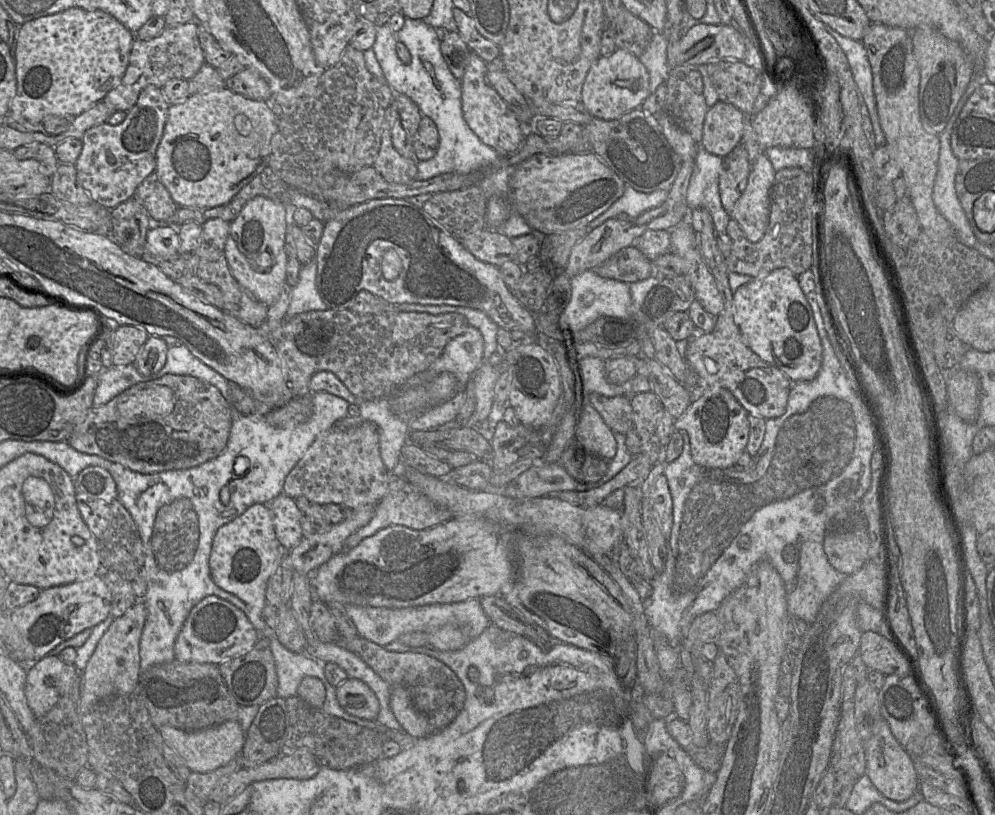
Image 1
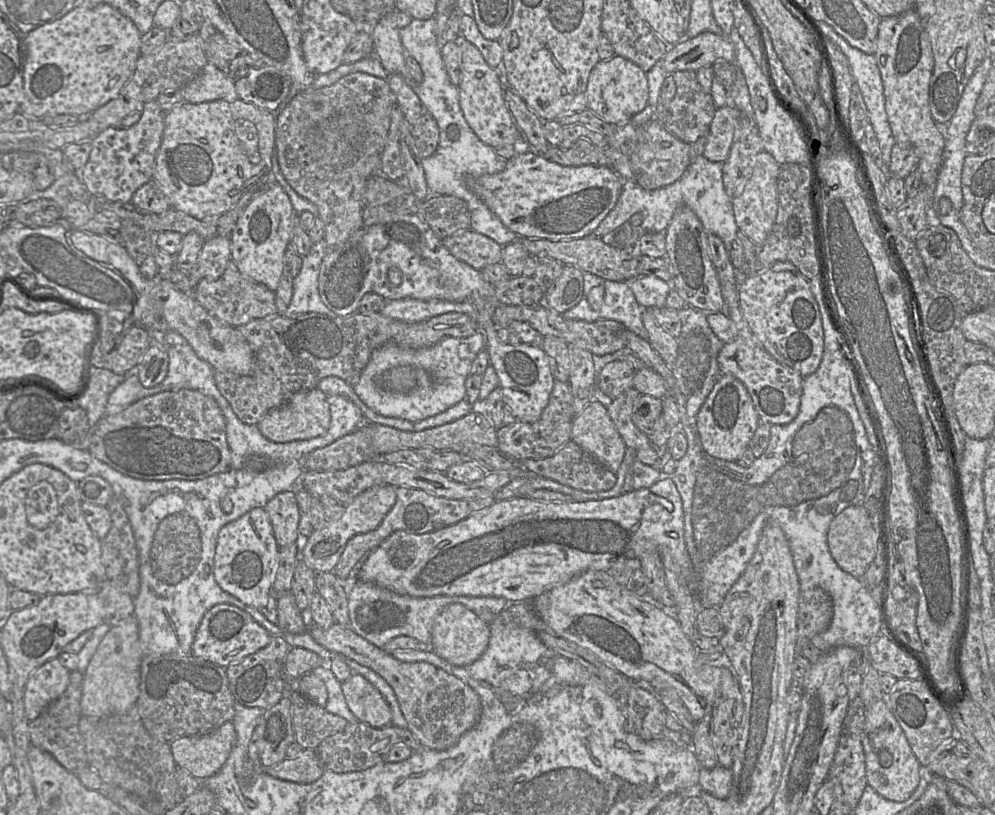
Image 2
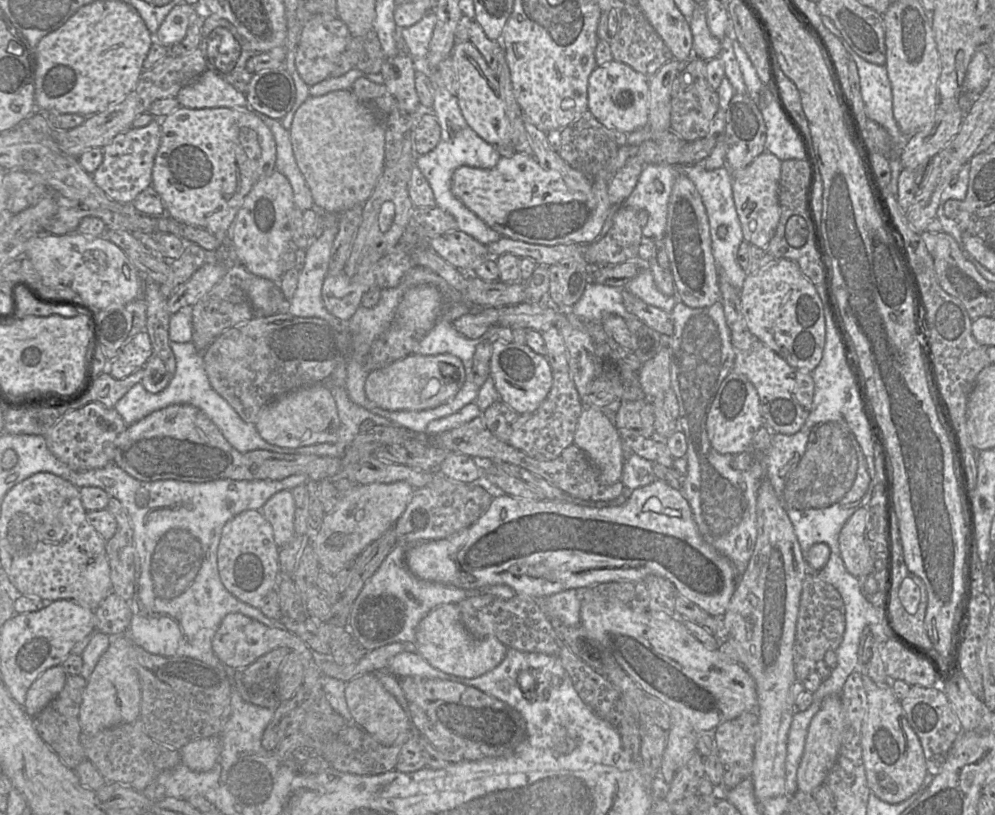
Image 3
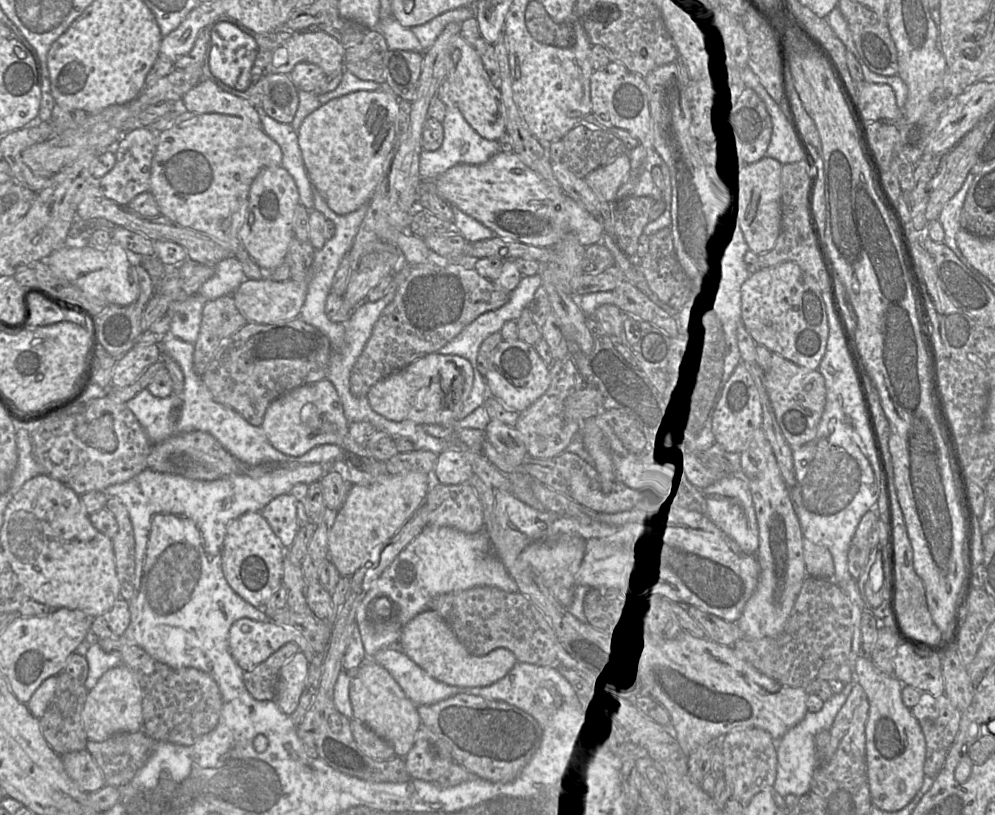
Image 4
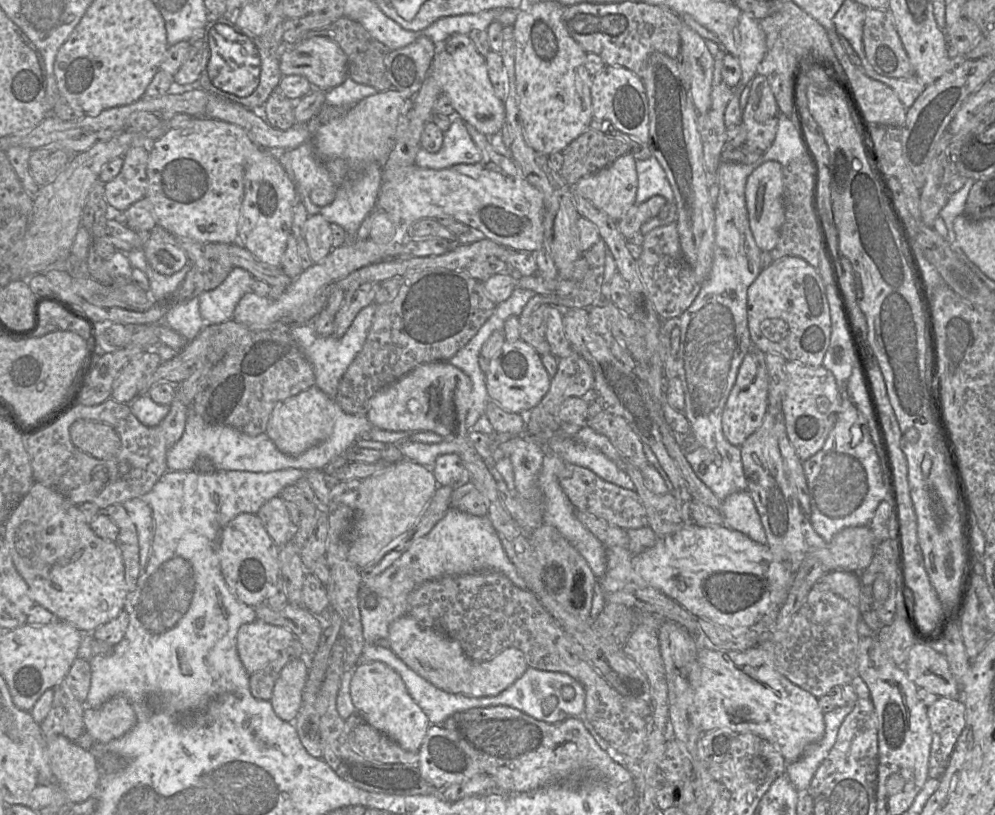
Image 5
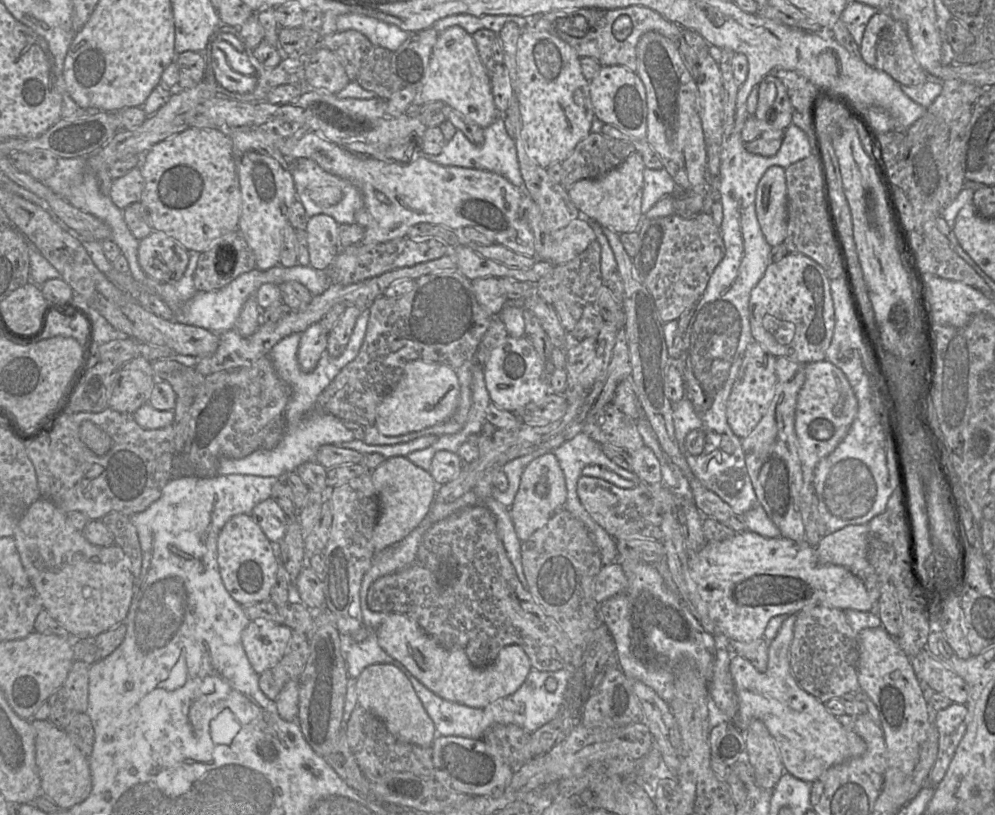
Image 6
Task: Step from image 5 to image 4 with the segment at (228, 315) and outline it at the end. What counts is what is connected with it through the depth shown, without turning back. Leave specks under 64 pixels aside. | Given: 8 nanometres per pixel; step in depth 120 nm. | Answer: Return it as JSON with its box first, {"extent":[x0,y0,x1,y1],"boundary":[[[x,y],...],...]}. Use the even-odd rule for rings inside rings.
{"extent":[199,257,246,301],"boundary":[[[234,257],[226,258],[214,266],[214,274],[199,289],[205,301],[231,295],[246,280],[241,263]]]}

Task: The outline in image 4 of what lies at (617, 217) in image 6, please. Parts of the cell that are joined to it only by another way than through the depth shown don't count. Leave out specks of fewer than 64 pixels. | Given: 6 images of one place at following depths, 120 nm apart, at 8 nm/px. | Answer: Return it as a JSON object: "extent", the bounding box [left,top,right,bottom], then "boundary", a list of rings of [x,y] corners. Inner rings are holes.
{"extent":[584,153,630,204],"boundary":[[[624,153],[590,172],[584,179],[597,195],[613,204],[616,202],[618,189],[629,179],[630,162],[628,153]]]}

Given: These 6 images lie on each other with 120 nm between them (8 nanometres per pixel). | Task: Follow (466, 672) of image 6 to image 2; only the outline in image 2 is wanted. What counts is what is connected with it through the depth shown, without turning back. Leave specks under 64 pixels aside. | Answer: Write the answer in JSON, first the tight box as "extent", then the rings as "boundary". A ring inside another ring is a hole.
{"extent":[432,604,490,666],"boundary":[[[462,604],[445,606],[437,615],[432,630],[432,650],[441,658],[455,666],[468,666],[475,662],[486,650],[490,637],[488,623]]]}

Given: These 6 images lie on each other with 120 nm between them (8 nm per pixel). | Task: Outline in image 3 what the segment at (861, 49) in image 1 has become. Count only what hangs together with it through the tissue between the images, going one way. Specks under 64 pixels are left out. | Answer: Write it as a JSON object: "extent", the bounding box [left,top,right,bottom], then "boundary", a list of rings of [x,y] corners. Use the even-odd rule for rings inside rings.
{"extent":[821,15,907,196],"boundary":[[[822,15],[821,20],[822,20],[822,23],[824,24],[824,26],[832,34],[834,34],[841,40],[841,42],[844,45],[845,49],[847,50],[850,58],[852,60],[854,60],[857,65],[859,78],[860,78],[860,85],[861,85],[861,94],[862,94],[862,98],[863,98],[864,105],[865,105],[866,116],[869,119],[871,119],[871,120],[877,122],[879,125],[881,125],[888,132],[892,141],[894,142],[892,156],[889,157],[889,166],[891,169],[891,181],[888,184],[888,191],[890,191],[890,193],[892,193],[894,196],[896,196],[897,191],[898,191],[898,178],[899,178],[901,171],[903,170],[903,166],[901,165],[901,162],[900,162],[900,152],[906,144],[907,136],[902,134],[902,132],[900,131],[900,129],[897,125],[897,122],[894,118],[894,115],[893,115],[892,89],[891,89],[891,84],[890,84],[890,81],[888,78],[886,67],[870,63],[870,62],[866,61],[865,59],[861,58],[843,40],[842,34],[835,27],[834,23],[832,22],[832,20],[829,17]]]}

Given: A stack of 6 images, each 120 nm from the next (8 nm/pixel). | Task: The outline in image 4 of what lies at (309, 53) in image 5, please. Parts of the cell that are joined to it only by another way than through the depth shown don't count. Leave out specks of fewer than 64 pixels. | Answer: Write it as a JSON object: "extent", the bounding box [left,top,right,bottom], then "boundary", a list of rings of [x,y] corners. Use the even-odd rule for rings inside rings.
{"extent":[267,30,345,76],"boundary":[[[323,30],[294,32],[273,53],[267,74],[290,74],[294,66],[307,62],[319,66],[326,76],[343,73],[345,47]]]}

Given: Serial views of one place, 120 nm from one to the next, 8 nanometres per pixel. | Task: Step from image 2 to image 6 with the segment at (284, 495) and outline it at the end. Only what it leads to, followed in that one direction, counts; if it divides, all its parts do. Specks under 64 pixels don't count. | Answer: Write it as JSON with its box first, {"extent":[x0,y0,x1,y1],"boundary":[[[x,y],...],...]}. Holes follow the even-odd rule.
{"extent":[250,497,289,544],"boundary":[[[273,497],[257,504],[250,515],[273,544],[283,539],[289,519]]]}

